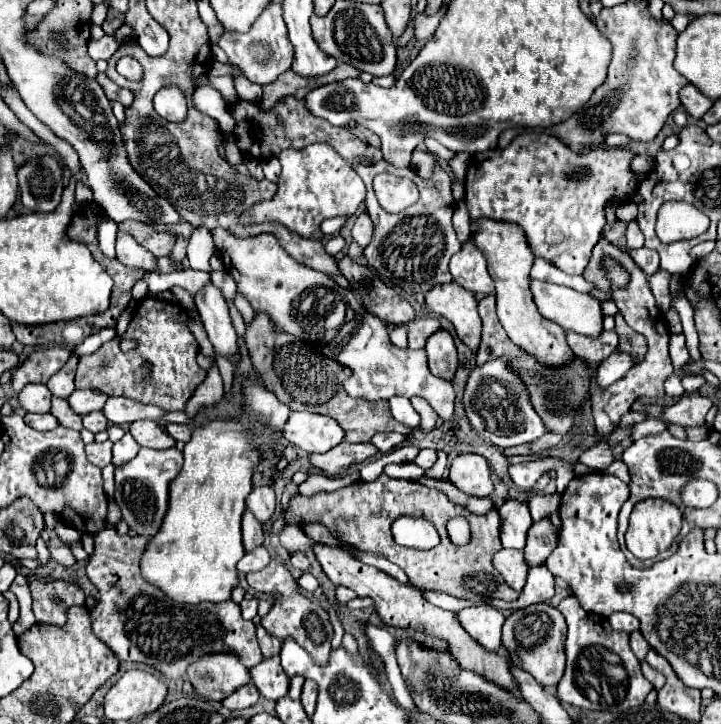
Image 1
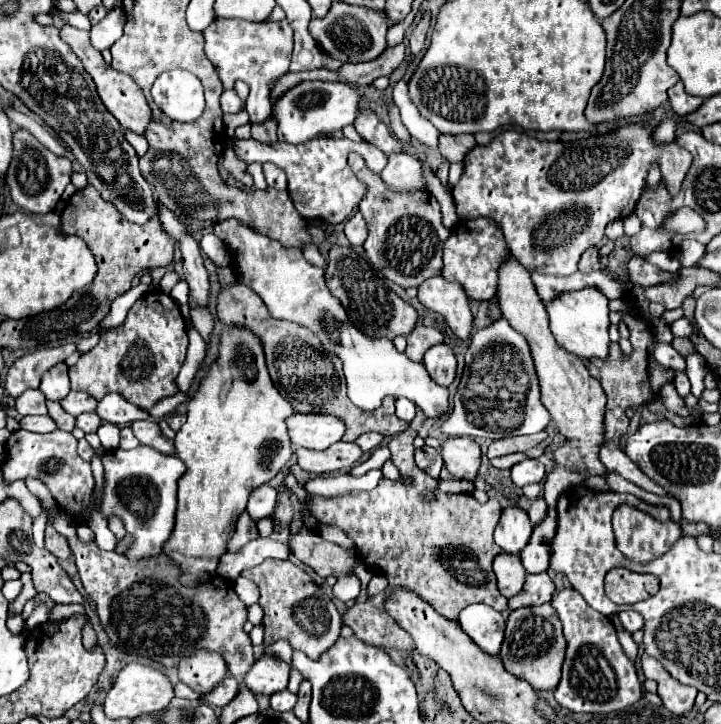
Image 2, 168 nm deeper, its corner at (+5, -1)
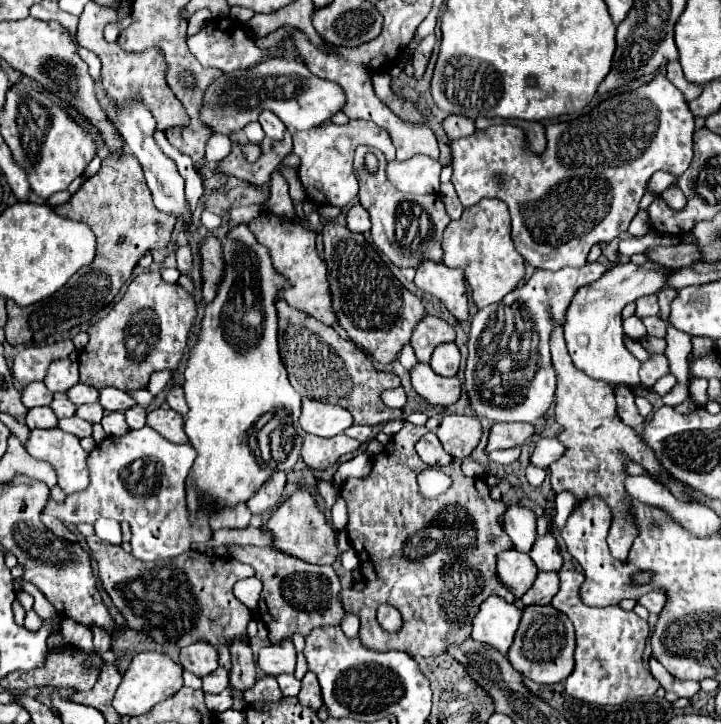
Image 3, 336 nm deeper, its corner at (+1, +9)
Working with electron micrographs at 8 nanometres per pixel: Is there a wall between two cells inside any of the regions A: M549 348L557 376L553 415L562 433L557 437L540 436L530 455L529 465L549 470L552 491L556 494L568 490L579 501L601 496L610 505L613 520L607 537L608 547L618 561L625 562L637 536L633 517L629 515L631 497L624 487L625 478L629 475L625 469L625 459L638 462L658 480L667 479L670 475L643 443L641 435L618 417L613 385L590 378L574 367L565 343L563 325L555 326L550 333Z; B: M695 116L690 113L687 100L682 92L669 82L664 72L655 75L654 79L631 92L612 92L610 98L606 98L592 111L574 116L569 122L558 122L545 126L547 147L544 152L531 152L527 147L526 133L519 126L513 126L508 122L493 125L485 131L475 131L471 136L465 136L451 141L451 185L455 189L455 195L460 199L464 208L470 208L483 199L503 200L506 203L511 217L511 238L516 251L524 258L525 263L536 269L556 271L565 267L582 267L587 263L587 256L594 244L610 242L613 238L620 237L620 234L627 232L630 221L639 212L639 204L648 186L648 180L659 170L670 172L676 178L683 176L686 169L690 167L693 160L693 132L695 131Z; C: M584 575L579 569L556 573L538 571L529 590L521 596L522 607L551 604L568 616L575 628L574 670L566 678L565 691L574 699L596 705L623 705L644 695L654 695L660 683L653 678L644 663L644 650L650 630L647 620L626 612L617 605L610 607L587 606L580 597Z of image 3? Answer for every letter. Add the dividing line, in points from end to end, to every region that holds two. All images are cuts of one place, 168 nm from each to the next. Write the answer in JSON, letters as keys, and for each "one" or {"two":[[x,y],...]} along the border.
{"A":{"two":[[557,437],[556,439],[563,446],[564,450],[561,456],[548,469]]},"B":"one","C":{"two":[[559,573],[558,589],[551,598],[551,602]]}}

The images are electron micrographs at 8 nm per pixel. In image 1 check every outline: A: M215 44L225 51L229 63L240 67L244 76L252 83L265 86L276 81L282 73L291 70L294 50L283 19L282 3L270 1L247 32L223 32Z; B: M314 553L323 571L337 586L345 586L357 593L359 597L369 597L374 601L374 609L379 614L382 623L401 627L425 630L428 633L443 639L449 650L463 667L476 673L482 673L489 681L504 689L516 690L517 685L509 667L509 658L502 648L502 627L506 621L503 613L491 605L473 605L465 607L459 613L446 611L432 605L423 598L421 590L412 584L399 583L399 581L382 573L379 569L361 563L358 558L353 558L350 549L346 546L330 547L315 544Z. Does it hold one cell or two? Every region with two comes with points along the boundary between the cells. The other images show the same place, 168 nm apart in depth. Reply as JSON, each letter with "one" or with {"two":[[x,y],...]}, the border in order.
{"A":"one","B":{"two":[[456,614],[456,618],[462,628],[482,648],[501,652]]}}

